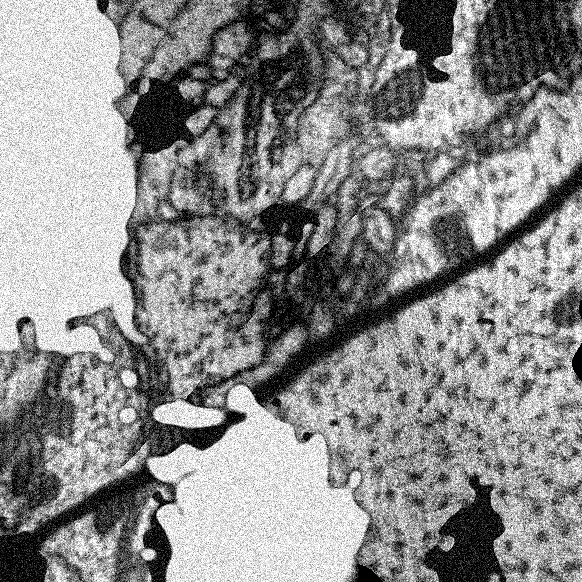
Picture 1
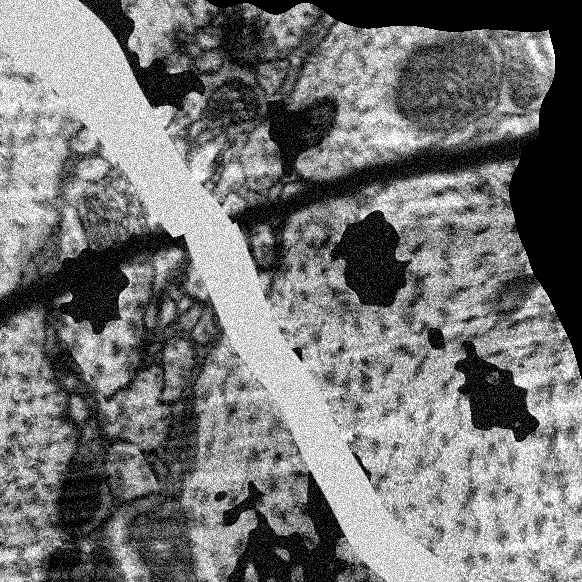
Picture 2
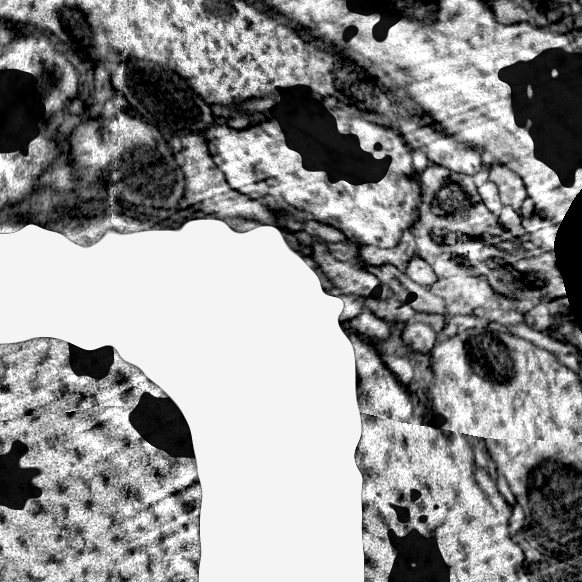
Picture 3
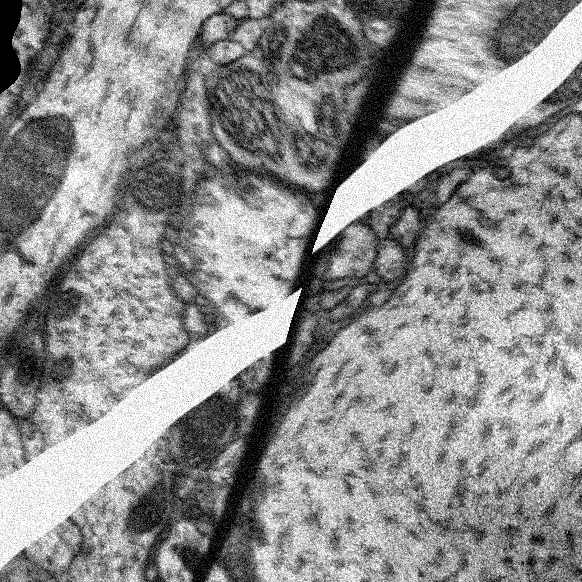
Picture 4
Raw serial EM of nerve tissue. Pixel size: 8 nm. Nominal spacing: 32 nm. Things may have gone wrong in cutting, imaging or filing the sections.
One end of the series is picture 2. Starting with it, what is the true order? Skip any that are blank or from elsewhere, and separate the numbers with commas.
2, 4, 3, 1

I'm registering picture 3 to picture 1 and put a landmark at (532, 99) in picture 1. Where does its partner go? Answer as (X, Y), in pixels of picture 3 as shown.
(502, 497)

